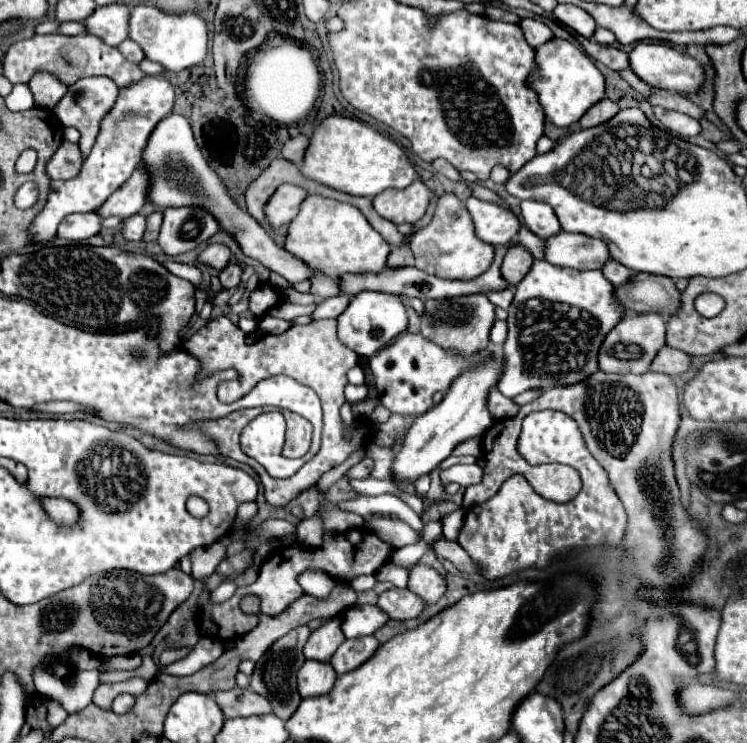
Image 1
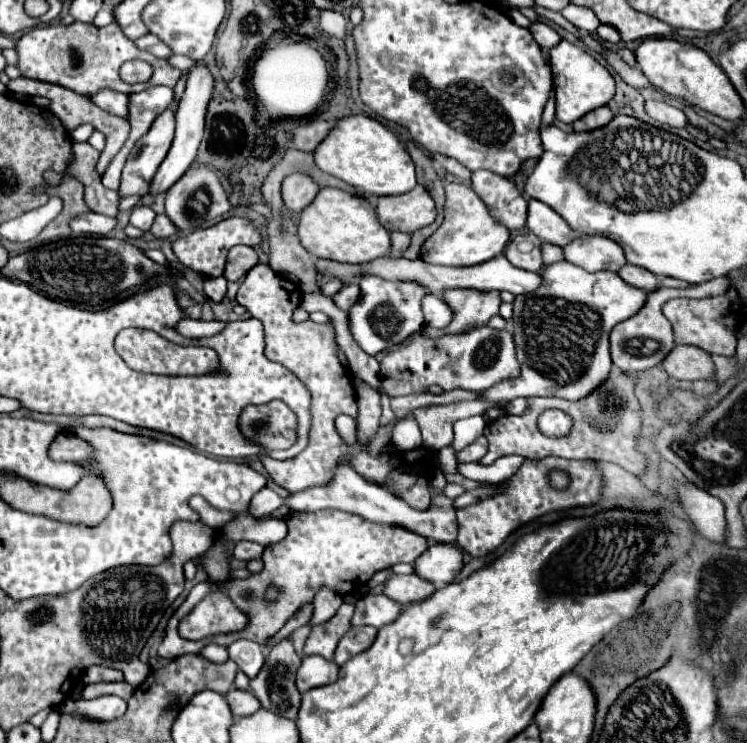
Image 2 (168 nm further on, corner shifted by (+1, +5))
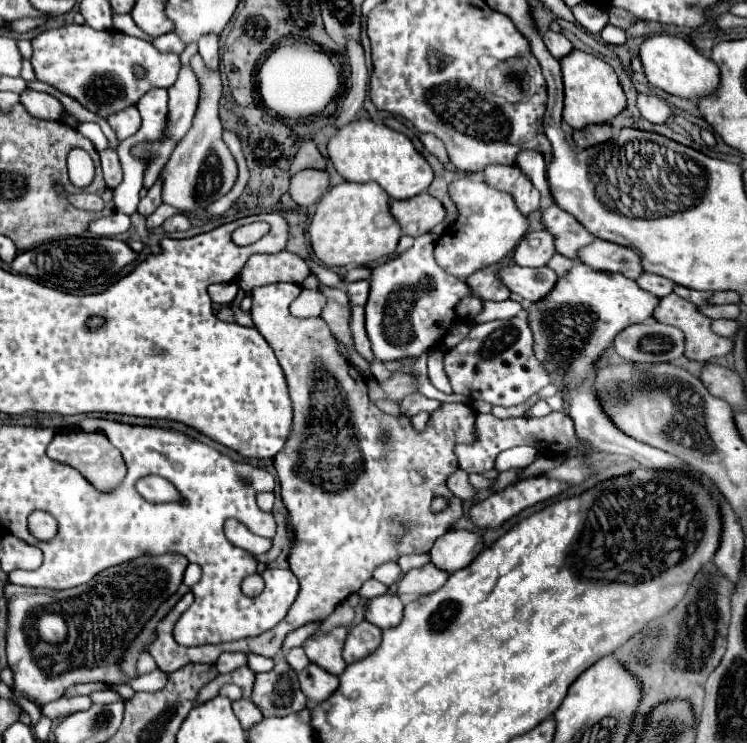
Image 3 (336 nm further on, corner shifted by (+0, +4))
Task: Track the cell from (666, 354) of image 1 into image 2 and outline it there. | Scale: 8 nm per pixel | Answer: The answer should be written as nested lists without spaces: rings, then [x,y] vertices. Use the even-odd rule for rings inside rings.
[[[674,346],[674,350],[664,358],[662,368],[678,380],[710,378],[714,374],[710,354],[696,346]]]

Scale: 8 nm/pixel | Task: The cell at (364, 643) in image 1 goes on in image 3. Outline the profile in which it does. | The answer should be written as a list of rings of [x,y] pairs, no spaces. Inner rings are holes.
[[[361,621],[359,625],[349,629],[349,635],[343,647],[343,659],[347,663],[365,659],[379,647],[379,643],[381,643],[381,629],[367,621]]]

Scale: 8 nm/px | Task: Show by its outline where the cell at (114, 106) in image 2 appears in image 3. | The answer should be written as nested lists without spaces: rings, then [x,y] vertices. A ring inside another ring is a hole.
[[[127,107],[125,111],[111,115],[107,121],[113,127],[119,141],[135,135],[135,131],[139,131],[139,127],[141,127],[141,117],[139,117],[137,107]]]

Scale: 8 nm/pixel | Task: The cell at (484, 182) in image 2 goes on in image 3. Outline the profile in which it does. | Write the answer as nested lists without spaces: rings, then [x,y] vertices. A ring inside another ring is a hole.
[[[491,165],[483,171],[485,183],[499,191],[507,191],[513,195],[517,207],[529,215],[539,209],[539,191],[533,187],[531,179],[517,165]]]

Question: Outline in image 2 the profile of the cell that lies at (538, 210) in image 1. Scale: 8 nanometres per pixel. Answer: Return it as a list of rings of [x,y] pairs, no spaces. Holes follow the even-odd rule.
[[[528,200],[528,220],[526,226],[530,232],[534,232],[540,240],[556,244],[556,246],[566,246],[572,242],[578,234],[564,222],[560,214],[556,214],[548,204],[540,200]]]

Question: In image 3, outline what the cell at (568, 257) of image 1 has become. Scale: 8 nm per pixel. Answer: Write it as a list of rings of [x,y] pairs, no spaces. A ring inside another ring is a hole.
[[[595,239],[591,245],[583,247],[579,251],[579,259],[593,267],[595,271],[611,271],[611,273],[623,273],[629,279],[639,279],[643,273],[639,253],[631,247],[623,247],[617,243]]]

